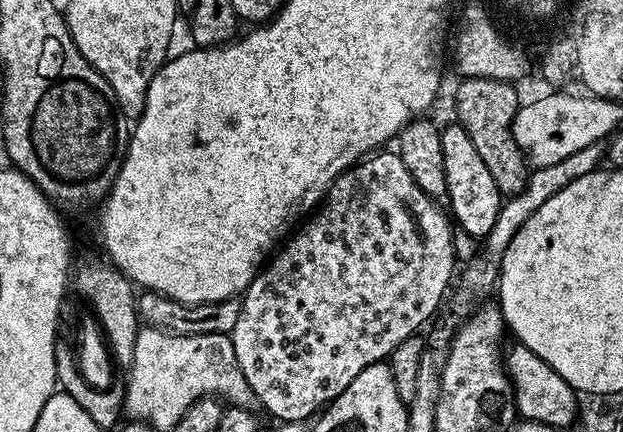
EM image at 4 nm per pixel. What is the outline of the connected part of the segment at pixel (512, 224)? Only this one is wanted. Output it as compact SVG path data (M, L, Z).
M596 141L591 143L591 147L583 147L583 151L575 151L575 155L567 155L567 159L559 159L559 163L551 163L551 167L536 167L530 172L527 183L519 195L502 200L501 210L498 217L495 218L495 223L491 226L491 231L487 231L487 235L480 242L473 258L460 266L459 276L456 278L455 288L452 290L451 300L448 302L450 311L457 316L457 319L468 317L488 298L485 297L488 293L490 296L496 290L497 278L501 275L503 255L507 251L511 239L515 239L515 231L519 231L519 227L523 227L523 223L527 223L527 219L531 219L531 215L535 215L535 211L539 207L543 207L543 203L547 203L547 199L551 199L551 195L563 191L563 187L567 187L567 183L575 183L575 179L583 179L583 175L595 172L602 164L606 153L606 142Z

